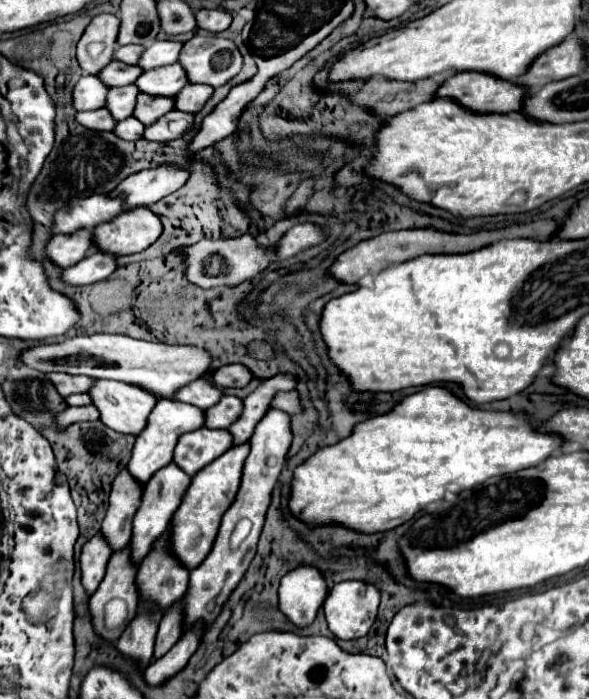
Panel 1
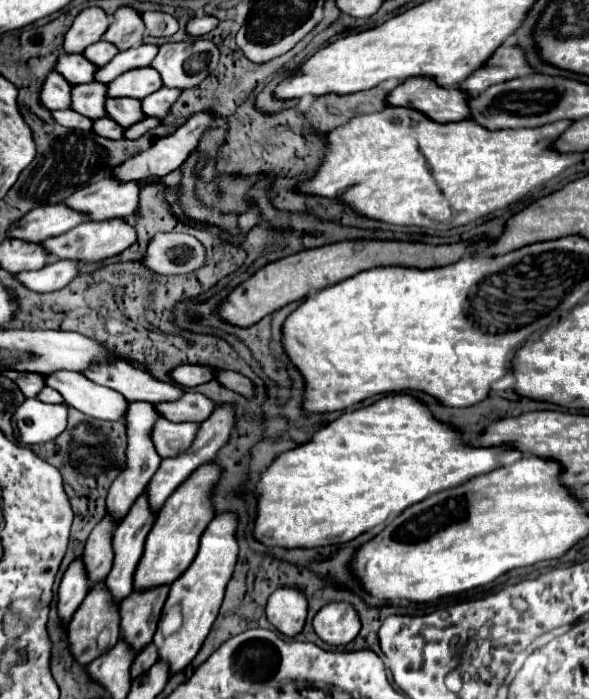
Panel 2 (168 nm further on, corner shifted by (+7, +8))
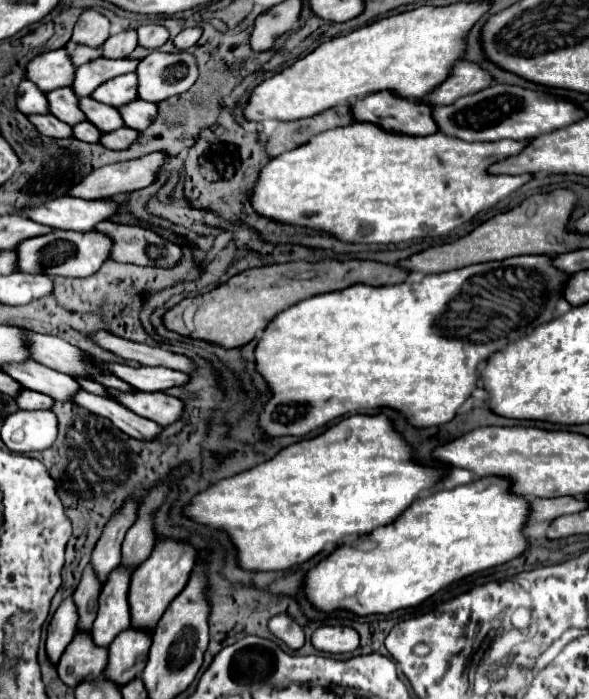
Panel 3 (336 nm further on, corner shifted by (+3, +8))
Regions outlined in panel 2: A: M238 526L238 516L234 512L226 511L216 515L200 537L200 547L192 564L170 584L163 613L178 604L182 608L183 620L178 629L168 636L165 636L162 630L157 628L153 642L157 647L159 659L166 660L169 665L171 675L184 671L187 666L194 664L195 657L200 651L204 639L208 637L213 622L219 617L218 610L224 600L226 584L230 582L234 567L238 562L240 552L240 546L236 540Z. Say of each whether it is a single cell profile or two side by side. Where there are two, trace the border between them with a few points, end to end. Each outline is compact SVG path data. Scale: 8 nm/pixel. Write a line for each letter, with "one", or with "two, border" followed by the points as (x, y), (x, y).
A: one

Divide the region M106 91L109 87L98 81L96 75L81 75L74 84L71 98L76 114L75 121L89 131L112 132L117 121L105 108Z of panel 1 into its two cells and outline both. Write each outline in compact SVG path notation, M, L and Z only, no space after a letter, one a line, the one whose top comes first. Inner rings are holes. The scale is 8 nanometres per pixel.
M81 75L71 92L74 111L93 111L105 107L106 91L109 87L98 81L96 75Z
M105 107L93 111L76 112L74 119L89 131L97 132L112 132L114 124L117 124Z

